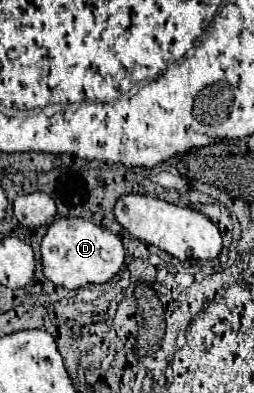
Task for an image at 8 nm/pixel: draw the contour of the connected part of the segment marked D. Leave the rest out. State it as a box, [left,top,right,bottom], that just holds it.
[40,217,124,289]

